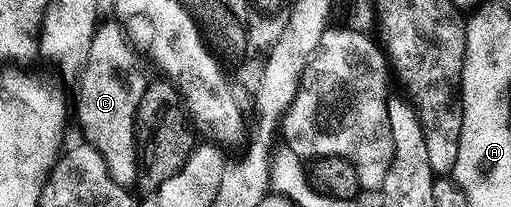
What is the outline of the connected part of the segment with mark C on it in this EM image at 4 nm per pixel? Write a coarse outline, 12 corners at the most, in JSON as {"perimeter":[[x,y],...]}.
{"perimeter":[[97,23],[76,120],[110,178],[140,174],[146,60],[125,25]]}

